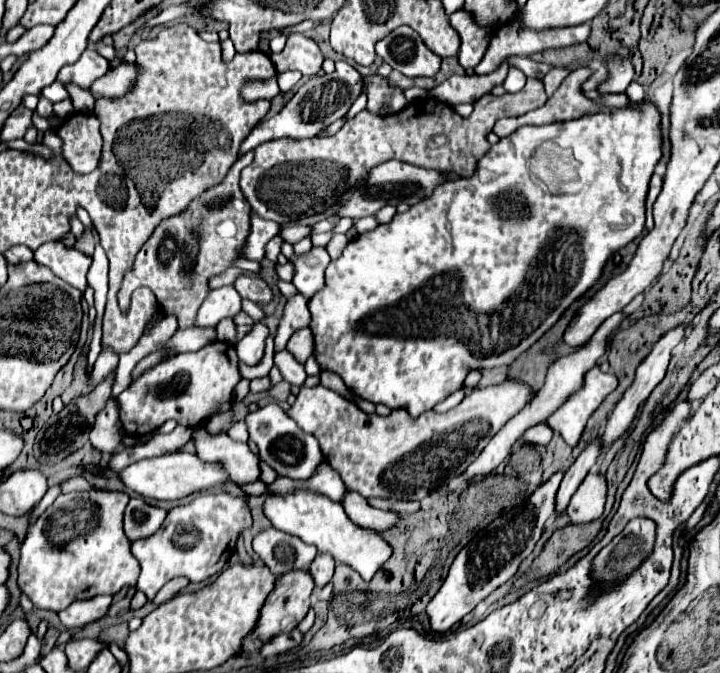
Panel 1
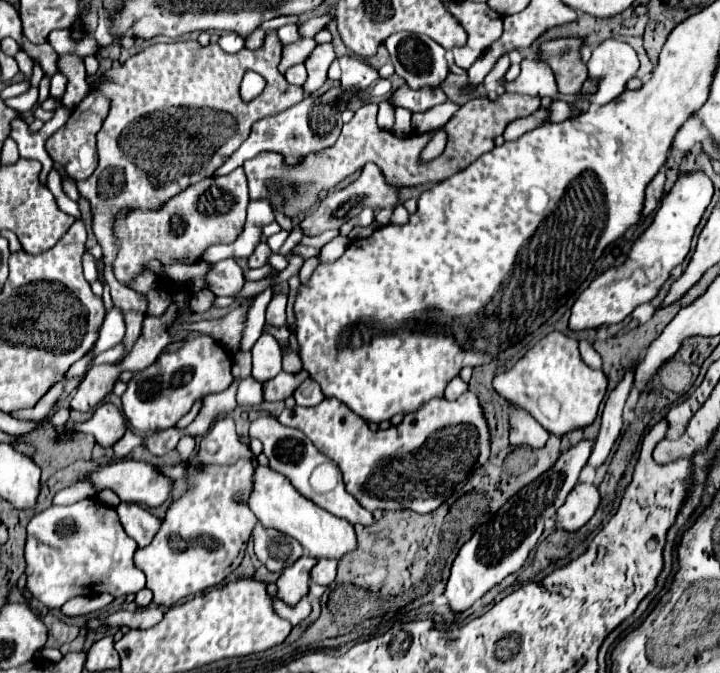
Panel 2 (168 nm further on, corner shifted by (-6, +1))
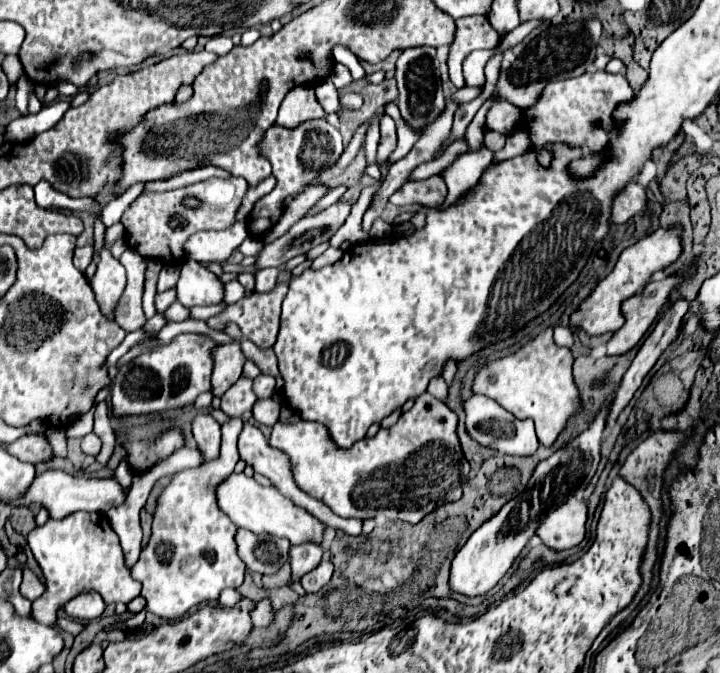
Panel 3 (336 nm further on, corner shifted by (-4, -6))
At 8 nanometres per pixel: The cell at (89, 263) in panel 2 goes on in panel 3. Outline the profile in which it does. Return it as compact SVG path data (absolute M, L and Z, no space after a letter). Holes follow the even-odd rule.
M83 246L83 248L75 248L75 256L73 256L73 262L75 266L85 272L85 268L89 266L91 262L91 256L93 256L93 246Z

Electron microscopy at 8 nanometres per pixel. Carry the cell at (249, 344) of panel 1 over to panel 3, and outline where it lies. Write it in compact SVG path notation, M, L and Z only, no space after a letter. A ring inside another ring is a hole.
M257 376L253 380L253 392L257 394L257 398L271 398L275 394L275 378L273 376Z

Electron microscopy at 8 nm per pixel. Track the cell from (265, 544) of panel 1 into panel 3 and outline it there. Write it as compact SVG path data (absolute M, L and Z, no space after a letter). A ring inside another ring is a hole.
M237 530L237 554L247 570L259 574L275 574L289 560L289 540Z

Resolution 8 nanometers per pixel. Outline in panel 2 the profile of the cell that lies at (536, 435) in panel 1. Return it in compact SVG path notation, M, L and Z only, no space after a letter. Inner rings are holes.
M517 409L511 413L511 445L529 445L529 447L543 447L549 439L549 433L525 411Z

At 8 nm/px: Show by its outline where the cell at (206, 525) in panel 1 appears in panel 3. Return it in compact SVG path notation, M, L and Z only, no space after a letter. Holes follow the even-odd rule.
M241 418L223 422L219 458L175 474L157 498L151 540L141 550L137 564L131 568L131 576L143 586L141 596L147 600L145 610L163 620L177 620L193 606L217 602L223 588L239 588L243 584L245 564L237 556L233 540L237 526L219 510L215 500L217 484L225 480L239 462L237 436L241 428Z

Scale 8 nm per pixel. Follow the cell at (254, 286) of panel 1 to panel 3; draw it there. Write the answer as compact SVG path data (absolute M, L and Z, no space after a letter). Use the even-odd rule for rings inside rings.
M185 260L177 282L177 300L185 306L219 304L223 298L223 284L219 278L195 260Z

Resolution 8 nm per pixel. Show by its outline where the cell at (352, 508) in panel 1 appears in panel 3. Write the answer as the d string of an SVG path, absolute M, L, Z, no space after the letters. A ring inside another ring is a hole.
M245 424L245 426L243 426L243 430L241 430L241 434L239 434L237 448L239 448L239 456L241 456L241 460L243 460L245 464L253 466L253 470L255 470L257 474L267 476L267 478L273 482L273 486L275 486L277 490L281 490L287 498L291 498L297 506L305 508L309 514L317 516L317 520L321 520L325 526L331 526L331 528L343 530L343 532L345 532L345 534L349 534L349 536L359 536L359 534L361 534L361 520L357 520L357 518L341 518L341 516L333 514L333 512L331 512L323 502L319 502L319 500L315 500L315 498L307 496L303 490L299 490L299 488L297 488L297 484L295 484L295 480L293 480L293 476L291 476L289 458L287 458L283 452L279 452L279 450L271 448L271 446L267 444L267 440L265 440L265 436L261 434L261 430L259 430L259 428L255 428L255 426L251 426L251 424Z

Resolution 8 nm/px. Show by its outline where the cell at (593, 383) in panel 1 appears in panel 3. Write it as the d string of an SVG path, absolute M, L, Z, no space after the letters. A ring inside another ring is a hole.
M547 328L525 346L521 346L517 352L483 364L475 374L471 390L473 394L493 398L519 420L531 418L539 444L551 446L557 440L557 434L565 428L567 420L581 410L579 392L573 384L571 364L571 350L557 346L553 342L553 330Z

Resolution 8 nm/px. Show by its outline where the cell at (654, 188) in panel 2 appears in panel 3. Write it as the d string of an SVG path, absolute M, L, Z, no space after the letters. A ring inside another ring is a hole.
M629 182L625 190L613 198L613 208L611 208L611 222L613 224L625 224L629 218L635 214L649 214L647 210L647 198L645 198L645 188Z

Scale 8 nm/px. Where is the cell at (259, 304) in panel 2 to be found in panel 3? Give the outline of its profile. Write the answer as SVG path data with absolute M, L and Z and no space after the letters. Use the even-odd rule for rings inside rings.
M265 268L255 274L255 292L269 292L277 284L277 268Z

